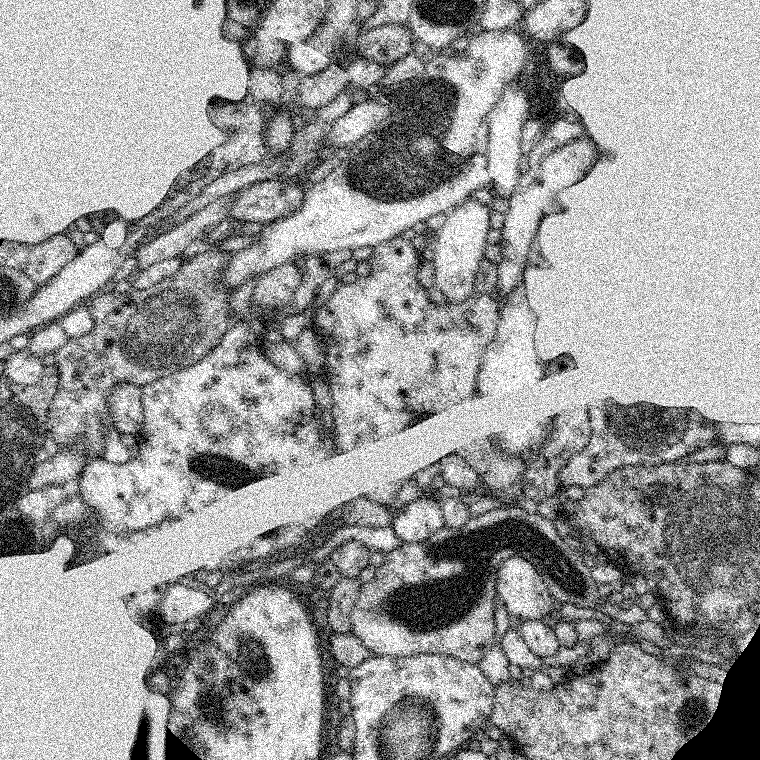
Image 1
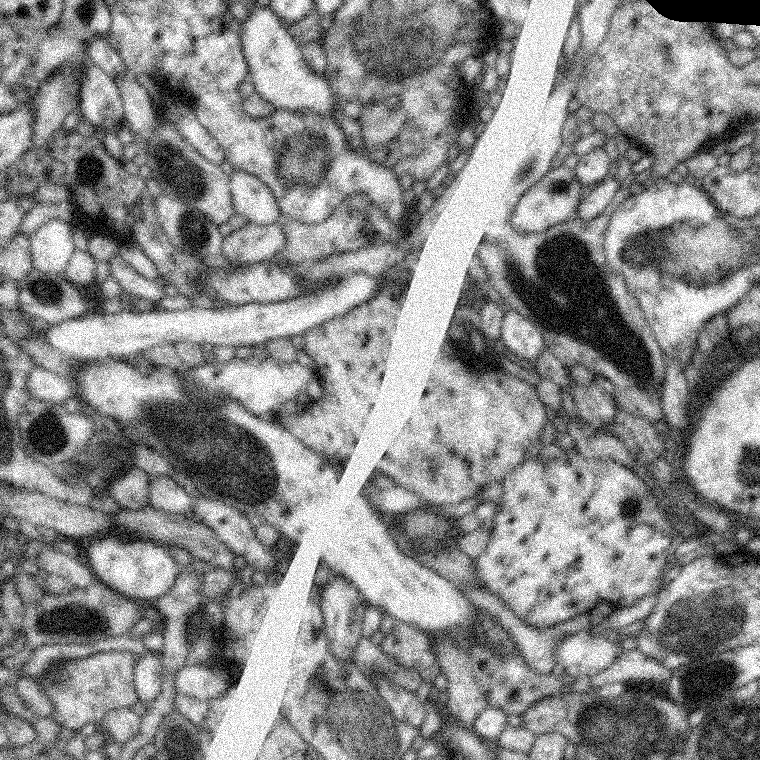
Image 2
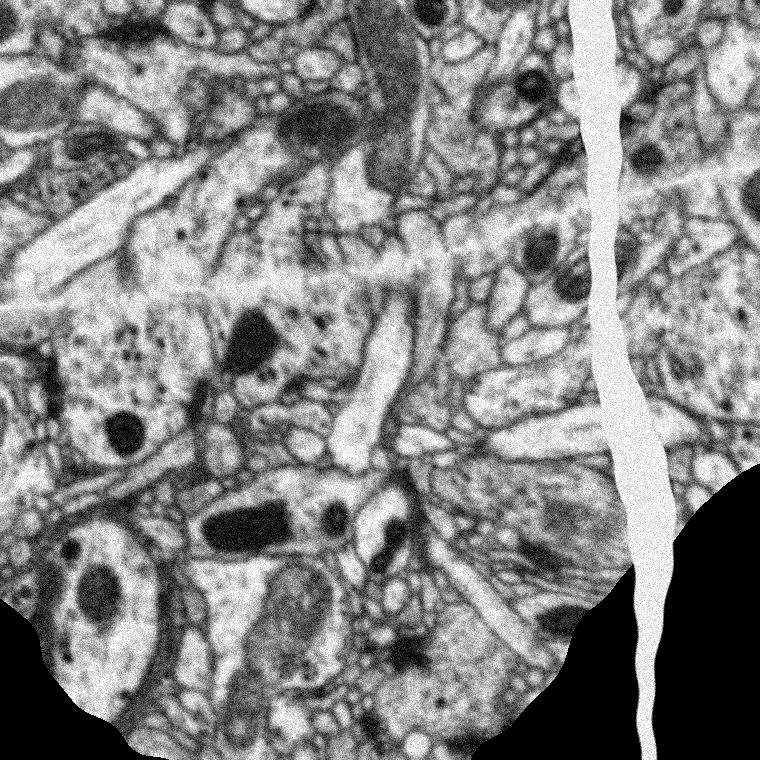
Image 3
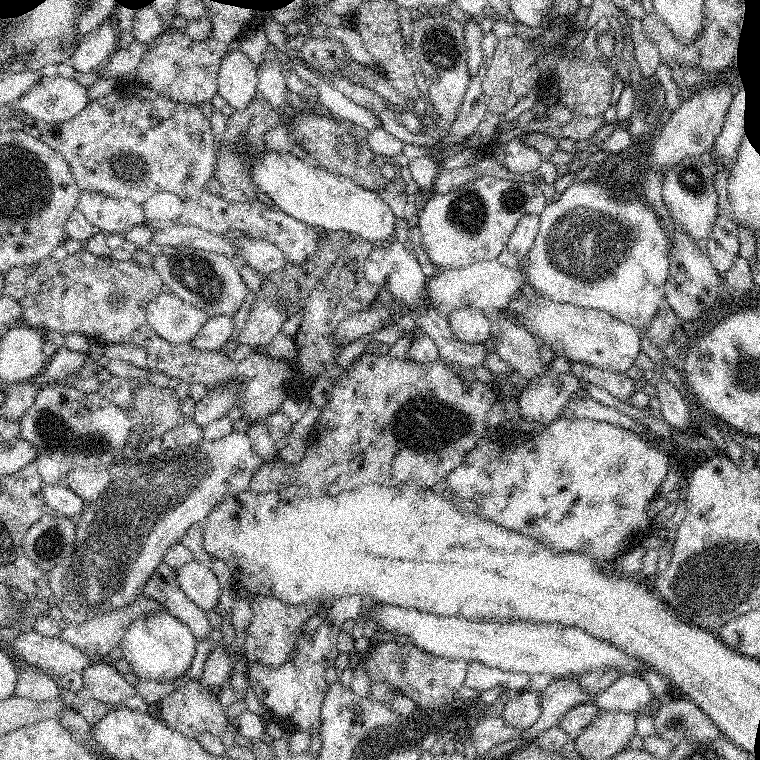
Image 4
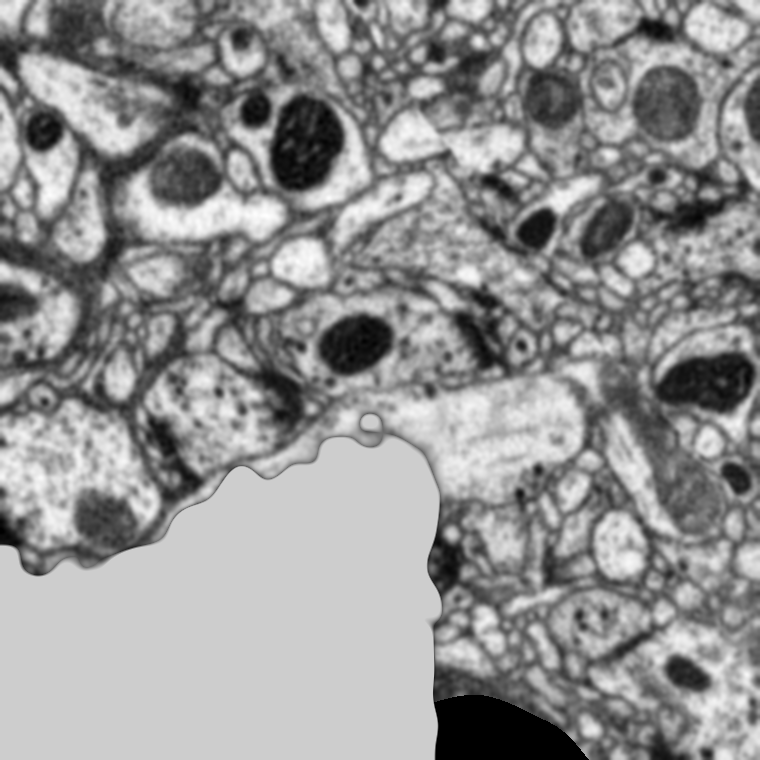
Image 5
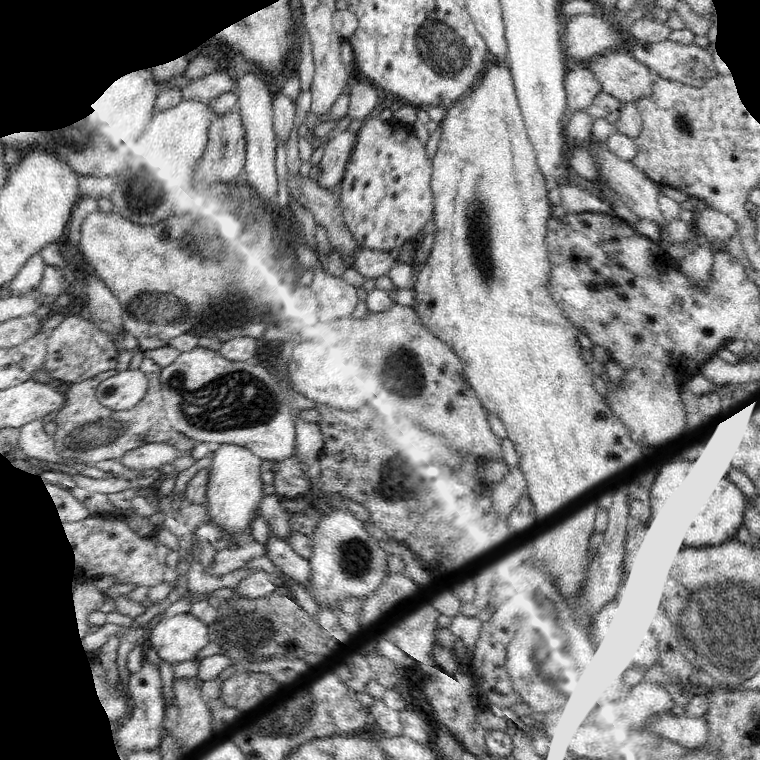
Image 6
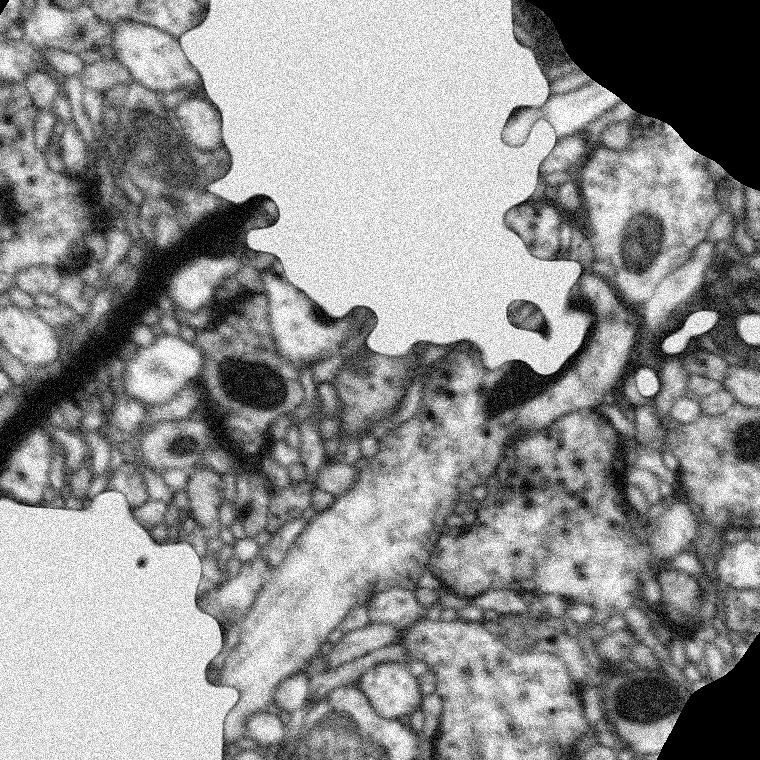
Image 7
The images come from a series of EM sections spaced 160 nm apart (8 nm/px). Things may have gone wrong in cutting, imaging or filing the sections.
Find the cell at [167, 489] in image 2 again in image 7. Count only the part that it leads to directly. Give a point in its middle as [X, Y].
[398, 605]

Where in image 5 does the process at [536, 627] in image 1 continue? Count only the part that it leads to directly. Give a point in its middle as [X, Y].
[241, 51]

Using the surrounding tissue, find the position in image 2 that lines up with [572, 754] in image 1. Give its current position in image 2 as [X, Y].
[686, 108]

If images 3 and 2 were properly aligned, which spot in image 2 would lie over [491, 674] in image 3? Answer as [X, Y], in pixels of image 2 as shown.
[640, 43]

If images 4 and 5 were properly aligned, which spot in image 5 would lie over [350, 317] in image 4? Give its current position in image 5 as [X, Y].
[436, 226]

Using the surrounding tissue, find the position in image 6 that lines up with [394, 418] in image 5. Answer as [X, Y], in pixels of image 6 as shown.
[479, 352]

